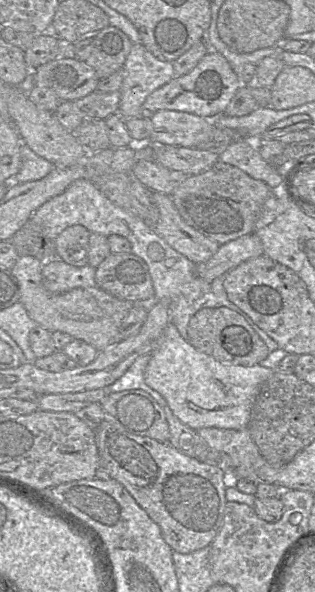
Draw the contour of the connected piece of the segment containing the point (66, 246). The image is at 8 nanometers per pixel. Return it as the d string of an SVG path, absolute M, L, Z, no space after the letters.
M81 225L66 228L55 239L56 255L61 261L75 267L87 265L90 234L91 232Z

